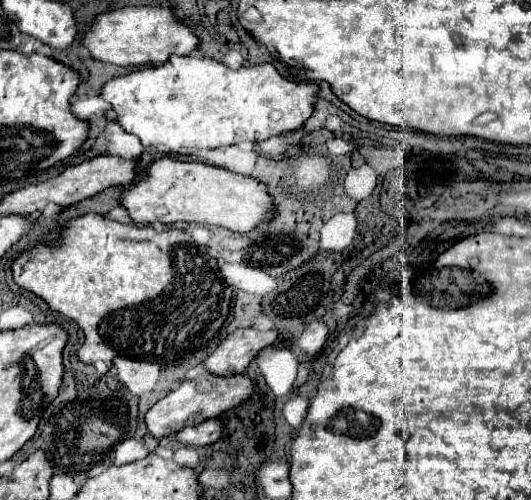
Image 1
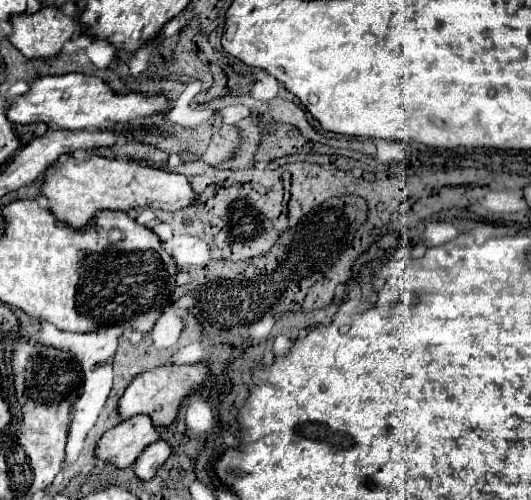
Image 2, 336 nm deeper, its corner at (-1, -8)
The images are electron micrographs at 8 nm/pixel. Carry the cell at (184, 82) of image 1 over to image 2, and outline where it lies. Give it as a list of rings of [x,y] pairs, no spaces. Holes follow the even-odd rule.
[[[66,73],[66,75],[44,75],[38,77],[34,83],[30,83],[28,91],[20,95],[16,101],[8,107],[8,121],[10,123],[46,123],[58,129],[68,131],[96,131],[96,129],[124,129],[124,125],[134,117],[144,115],[164,115],[168,107],[168,101],[164,97],[144,97],[140,93],[126,93],[116,95],[102,79],[98,77],[86,77],[80,73]]]

